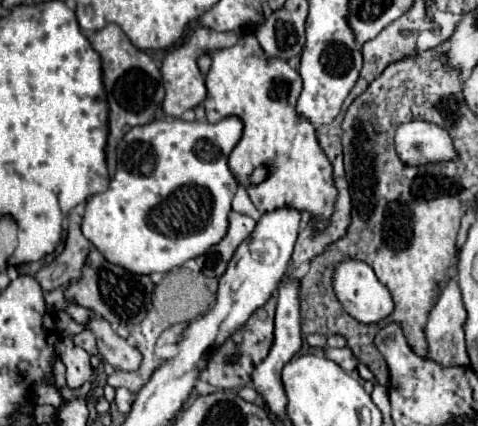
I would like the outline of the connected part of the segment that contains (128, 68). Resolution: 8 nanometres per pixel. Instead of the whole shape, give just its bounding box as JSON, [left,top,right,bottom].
[87,24,163,172]

